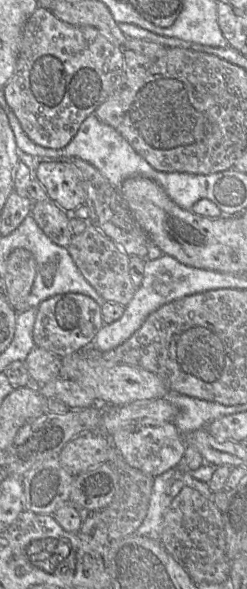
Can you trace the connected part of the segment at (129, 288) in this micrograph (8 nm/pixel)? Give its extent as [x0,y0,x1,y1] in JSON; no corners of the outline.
[67,224,136,306]

